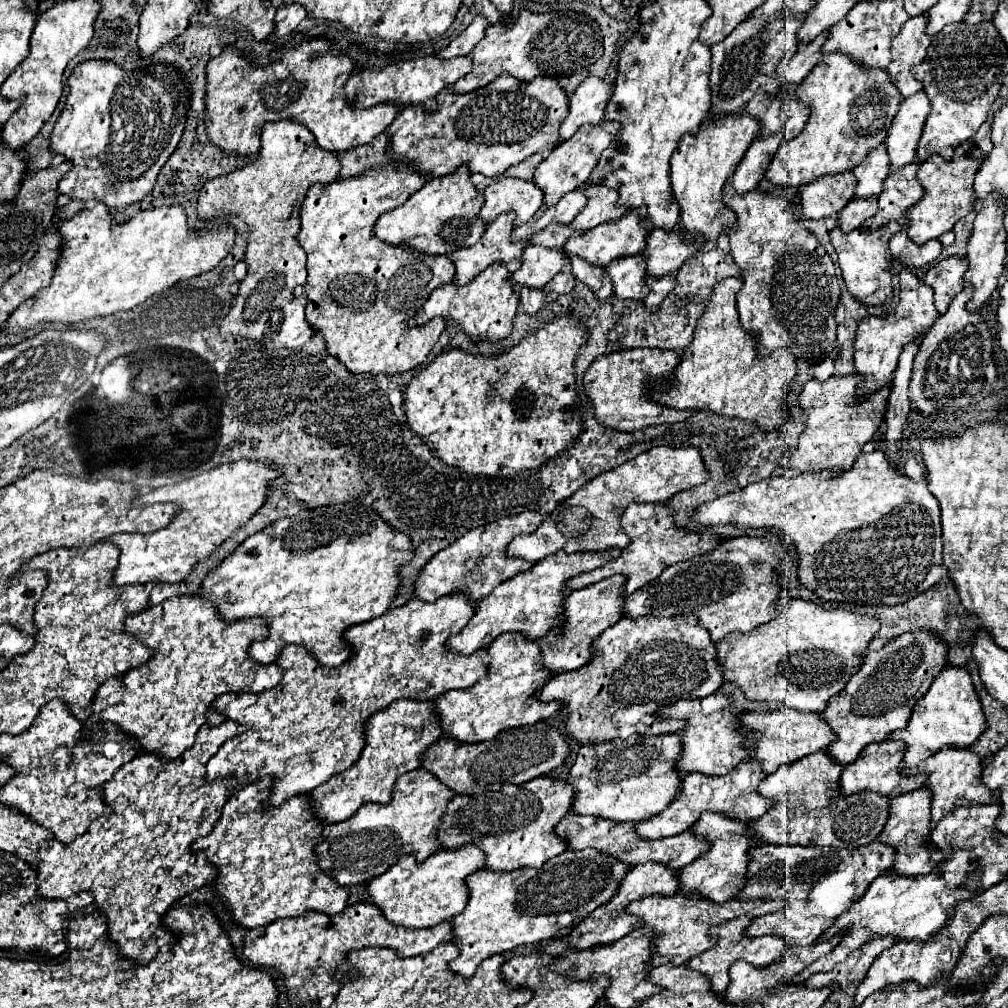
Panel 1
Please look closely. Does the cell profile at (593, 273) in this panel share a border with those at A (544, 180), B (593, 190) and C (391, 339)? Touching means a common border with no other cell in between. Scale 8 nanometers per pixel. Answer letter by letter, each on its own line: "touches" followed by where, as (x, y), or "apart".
A: apart
B: apart
C: apart

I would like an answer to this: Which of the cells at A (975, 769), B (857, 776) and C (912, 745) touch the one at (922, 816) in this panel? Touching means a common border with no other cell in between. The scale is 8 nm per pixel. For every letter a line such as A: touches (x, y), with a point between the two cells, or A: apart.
A: touches (929, 804)
B: touches (908, 791)
C: apart

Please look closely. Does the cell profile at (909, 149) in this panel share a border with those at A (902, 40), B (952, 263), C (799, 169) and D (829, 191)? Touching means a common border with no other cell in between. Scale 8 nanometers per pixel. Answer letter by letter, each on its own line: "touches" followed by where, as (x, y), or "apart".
A: touches (913, 93)
B: apart
C: touches (893, 120)
D: apart

